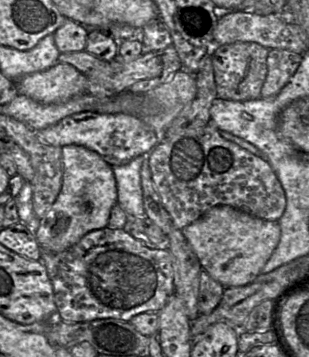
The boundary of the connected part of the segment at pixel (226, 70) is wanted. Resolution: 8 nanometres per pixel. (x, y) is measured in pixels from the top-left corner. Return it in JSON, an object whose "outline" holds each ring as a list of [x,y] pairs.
{"outline":[[[235,42],[218,48],[212,57],[217,96],[232,101],[261,98],[261,90],[268,73],[269,52],[270,49],[256,42]]]}

